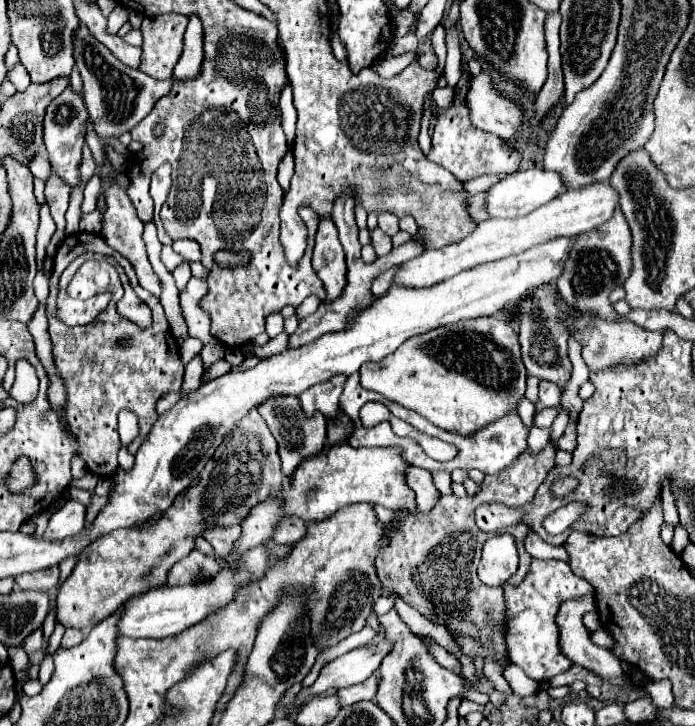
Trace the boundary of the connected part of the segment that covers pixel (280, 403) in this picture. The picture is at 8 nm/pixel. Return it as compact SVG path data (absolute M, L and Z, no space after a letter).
M298 397L268 399L264 405L258 407L258 411L278 441L278 447L280 447L278 451L282 457L282 471L286 477L292 475L292 471L298 467L298 463L302 459L306 459L308 455L316 455L318 451L324 449L324 445L326 445L326 419L322 419L322 415L314 415L312 419L308 419L304 415L304 411L300 411Z

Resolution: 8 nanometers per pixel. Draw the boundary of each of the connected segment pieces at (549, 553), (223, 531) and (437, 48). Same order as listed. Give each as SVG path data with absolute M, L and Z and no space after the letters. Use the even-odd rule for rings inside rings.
M530 531L524 542L525 548L533 558L557 559L569 561L569 555L564 546L553 546L543 541L536 533Z
M212 525L206 527L202 537L214 547L218 557L224 557L228 561L228 565L234 565L236 559L240 557L238 553L232 553L232 545L234 541L240 537L240 525L232 525L232 527L220 527L220 525Z
M442 24L436 26L430 36L433 49L438 58L438 65L435 69L436 73L438 74L443 74L447 56L445 36L446 32Z

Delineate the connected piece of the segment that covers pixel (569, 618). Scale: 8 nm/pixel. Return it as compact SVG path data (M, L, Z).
M584 595L584 597L576 597L576 599L570 599L570 601L564 601L558 609L558 615L556 615L556 625L558 625L558 631L560 631L560 649L564 651L564 655L568 655L568 659L572 659L572 663L576 665L582 665L590 671L594 671L596 675L616 683L616 685L622 685L626 683L624 679L624 671L622 671L622 659L614 657L608 649L602 649L602 647L596 647L590 637L588 637L588 629L584 627L582 623L582 615L586 611L594 610L596 606L594 604L594 597L592 595Z

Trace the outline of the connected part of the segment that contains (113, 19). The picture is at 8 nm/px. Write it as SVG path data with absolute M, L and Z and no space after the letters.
M116 5L116 9L108 15L108 33L116 35L120 31L120 27L128 21L128 15L130 15L130 9L128 7Z

